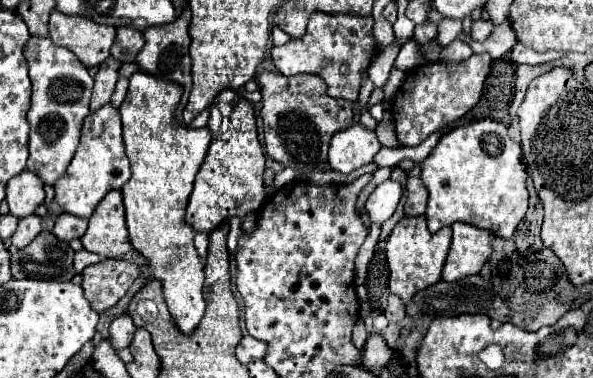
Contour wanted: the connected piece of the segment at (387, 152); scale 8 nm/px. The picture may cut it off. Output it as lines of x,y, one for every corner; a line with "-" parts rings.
448,124
448,126
444,126
442,130
430,134
430,136
428,136
420,146
416,146
416,148
406,148
406,146
404,146
404,148
380,148
380,152
374,156
376,166
378,166
378,168
392,168
392,166
400,164
402,160
412,160
414,164
420,164
422,158
426,158
426,156
432,152
432,148
436,146
436,142
440,140
440,134
446,132
450,126
452,126
452,124

